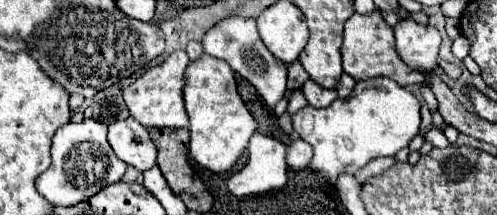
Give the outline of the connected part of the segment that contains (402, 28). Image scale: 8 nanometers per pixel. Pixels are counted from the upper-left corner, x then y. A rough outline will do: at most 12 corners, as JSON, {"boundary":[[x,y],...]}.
{"boundary":[[409,18],[395,26],[397,52],[415,72],[433,72],[439,30]]}

